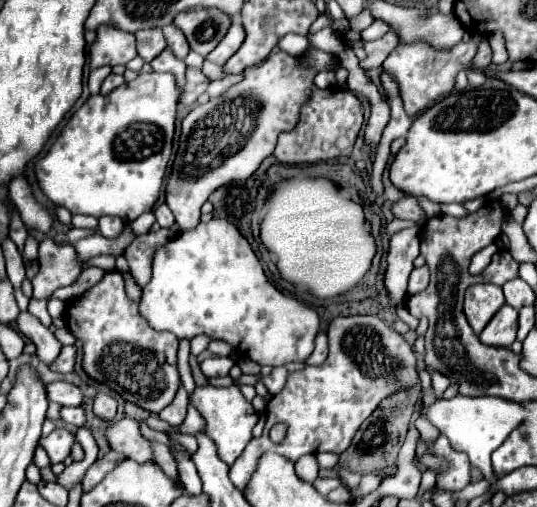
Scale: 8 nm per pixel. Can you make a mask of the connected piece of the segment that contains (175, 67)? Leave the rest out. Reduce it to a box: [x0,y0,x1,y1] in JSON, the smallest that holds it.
[151,48,185,86]

